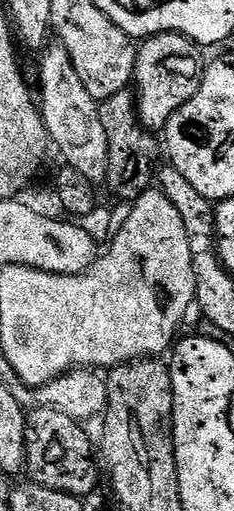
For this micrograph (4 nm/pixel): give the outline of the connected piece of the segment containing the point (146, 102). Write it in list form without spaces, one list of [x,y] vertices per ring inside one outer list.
[[[154,33],[142,41],[145,42],[140,42],[137,51],[135,74],[136,112],[146,130],[161,131],[171,115],[186,105],[199,89],[203,65],[197,62],[198,46],[181,33]]]

